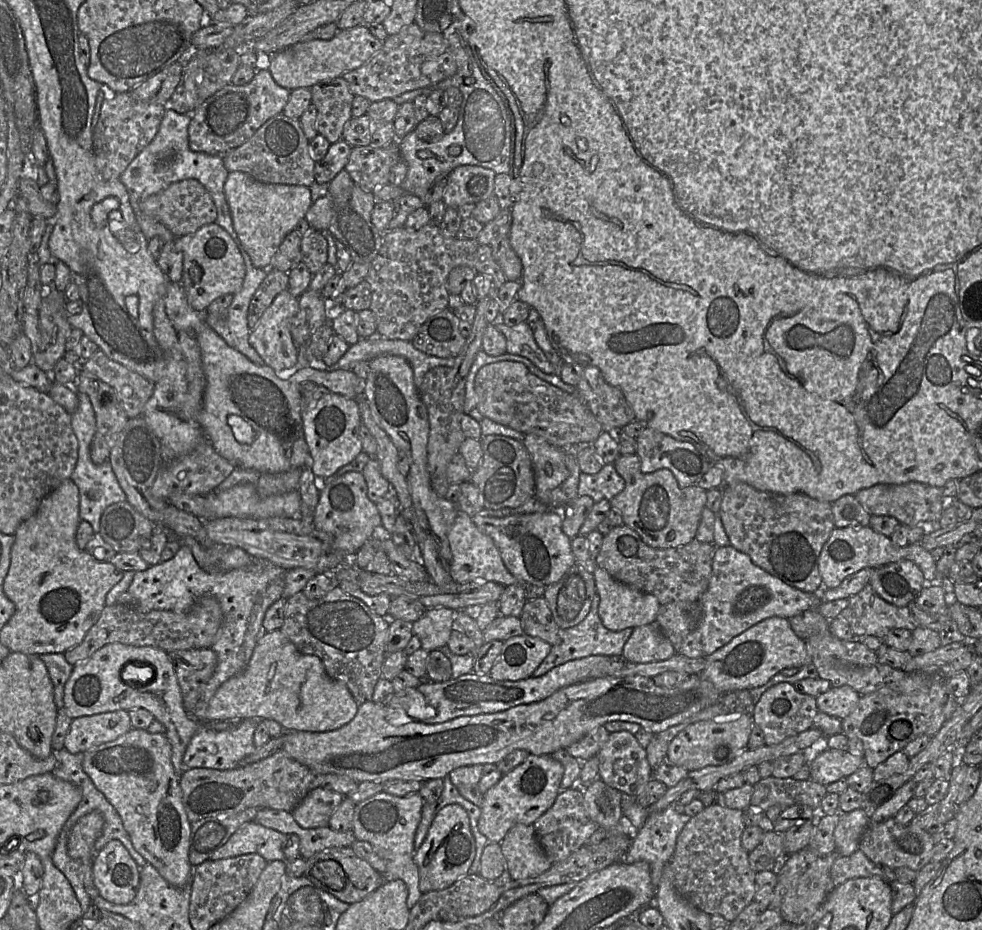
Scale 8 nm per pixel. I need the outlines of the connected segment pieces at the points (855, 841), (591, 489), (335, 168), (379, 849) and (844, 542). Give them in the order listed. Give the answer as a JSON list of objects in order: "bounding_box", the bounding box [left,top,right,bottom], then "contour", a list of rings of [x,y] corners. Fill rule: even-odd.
[{"bounding_box":[834,809,870,856],"contour":[[[863,809],[841,813],[834,830],[834,842],[838,856],[849,856],[859,850],[863,832],[870,824],[870,817]]]},{"bounding_box":[578,464,625,502],"contour":[[[604,464],[597,474],[581,472],[579,476],[578,495],[590,496],[595,502],[602,499],[611,500],[625,487],[625,480],[616,471],[613,464]]]},{"bounding_box":[315,139,352,183],"contour":[[[344,139],[332,143],[325,157],[315,162],[315,181],[317,183],[330,183],[341,170],[345,169],[351,150],[352,146]]]},{"bounding_box":[353,791,424,909],"contour":[[[381,791],[356,804],[354,810],[353,833],[359,841],[369,842],[377,854],[385,861],[384,881],[401,879],[407,886],[406,904],[411,909],[420,899],[418,866],[414,861],[414,839],[421,820],[424,800],[421,795],[412,793],[404,797]]]},{"bounding_box":[819,525,938,588],"contour":[[[869,525],[864,527],[835,527],[819,556],[819,572],[822,577],[822,588],[835,588],[846,577],[863,568],[879,568],[900,560],[914,562],[922,571],[927,584],[938,580],[937,562],[934,560],[931,552],[923,548],[920,542],[906,547],[899,547],[891,541],[890,537],[874,531]]]}]

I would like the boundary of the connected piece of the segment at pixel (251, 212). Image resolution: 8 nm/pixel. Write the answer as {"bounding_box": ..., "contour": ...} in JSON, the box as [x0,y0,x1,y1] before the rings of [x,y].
{"bounding_box":[224,172,312,269],"contour":[[[229,172],[224,194],[232,216],[234,230],[256,268],[269,269],[271,260],[284,238],[296,229],[312,205],[307,186],[266,184],[244,172]]]}

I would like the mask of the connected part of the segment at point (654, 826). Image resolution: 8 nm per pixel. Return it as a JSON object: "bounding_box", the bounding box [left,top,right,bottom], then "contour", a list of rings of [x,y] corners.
{"bounding_box":[621,806,690,891],"contour":[[[672,806],[650,813],[644,825],[634,831],[632,844],[621,861],[627,864],[646,861],[657,891],[664,866],[674,853],[677,837],[690,818],[686,813],[676,812]]]}

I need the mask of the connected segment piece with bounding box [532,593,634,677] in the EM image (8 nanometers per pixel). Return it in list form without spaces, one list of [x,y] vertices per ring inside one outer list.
[[[596,593],[593,596],[591,608],[588,615],[576,626],[566,629],[559,629],[561,643],[553,645],[549,654],[542,663],[535,669],[532,676],[539,677],[547,673],[552,668],[564,664],[568,661],[584,658],[592,655],[605,655],[610,657],[623,658],[623,648],[634,628],[626,628],[621,631],[611,631],[607,629],[599,616],[600,597]]]

